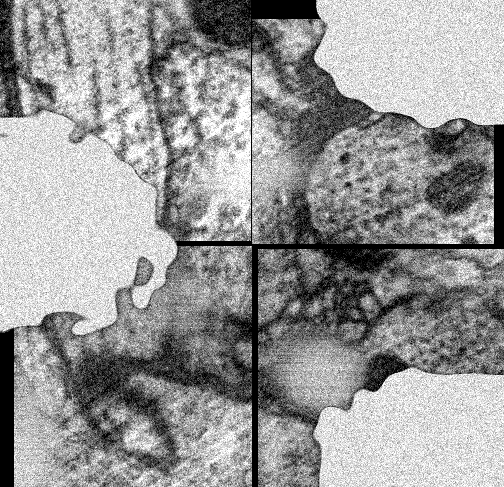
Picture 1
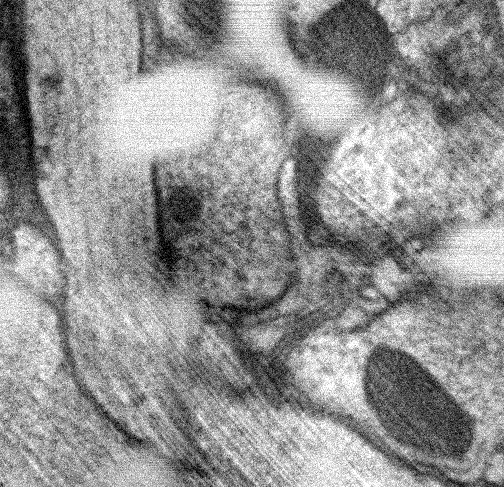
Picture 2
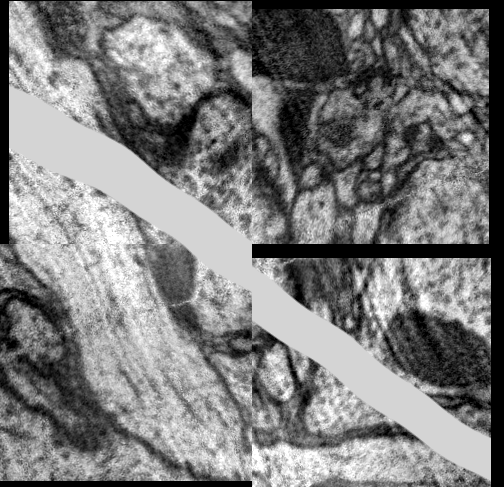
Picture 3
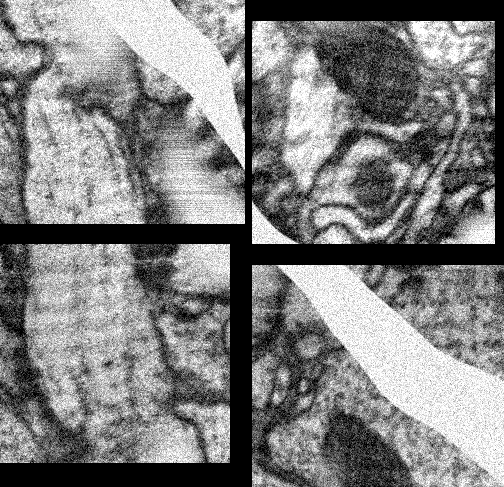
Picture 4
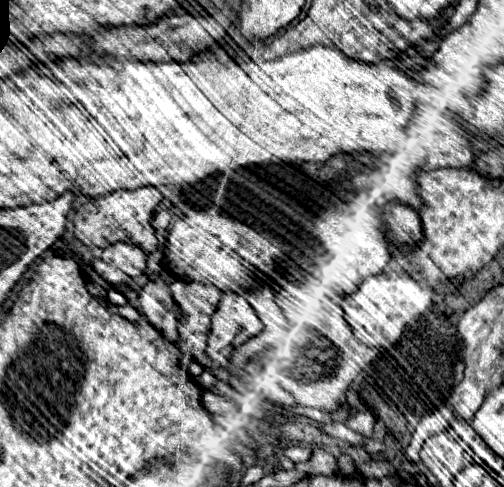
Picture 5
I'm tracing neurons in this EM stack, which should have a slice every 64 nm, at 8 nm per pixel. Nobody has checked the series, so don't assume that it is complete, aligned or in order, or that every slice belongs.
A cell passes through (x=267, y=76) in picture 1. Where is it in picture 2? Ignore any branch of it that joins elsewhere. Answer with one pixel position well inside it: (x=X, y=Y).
(x=279, y=63)

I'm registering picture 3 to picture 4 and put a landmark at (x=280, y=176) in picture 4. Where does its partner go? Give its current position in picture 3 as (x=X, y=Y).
(x=256, y=140)

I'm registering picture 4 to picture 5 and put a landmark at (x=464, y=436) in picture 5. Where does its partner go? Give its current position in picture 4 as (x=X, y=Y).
(x=424, y=25)

